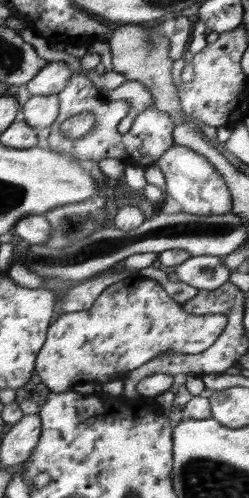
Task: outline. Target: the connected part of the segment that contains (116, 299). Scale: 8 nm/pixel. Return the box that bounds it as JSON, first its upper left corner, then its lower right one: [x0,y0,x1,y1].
[35,278,226,391]

